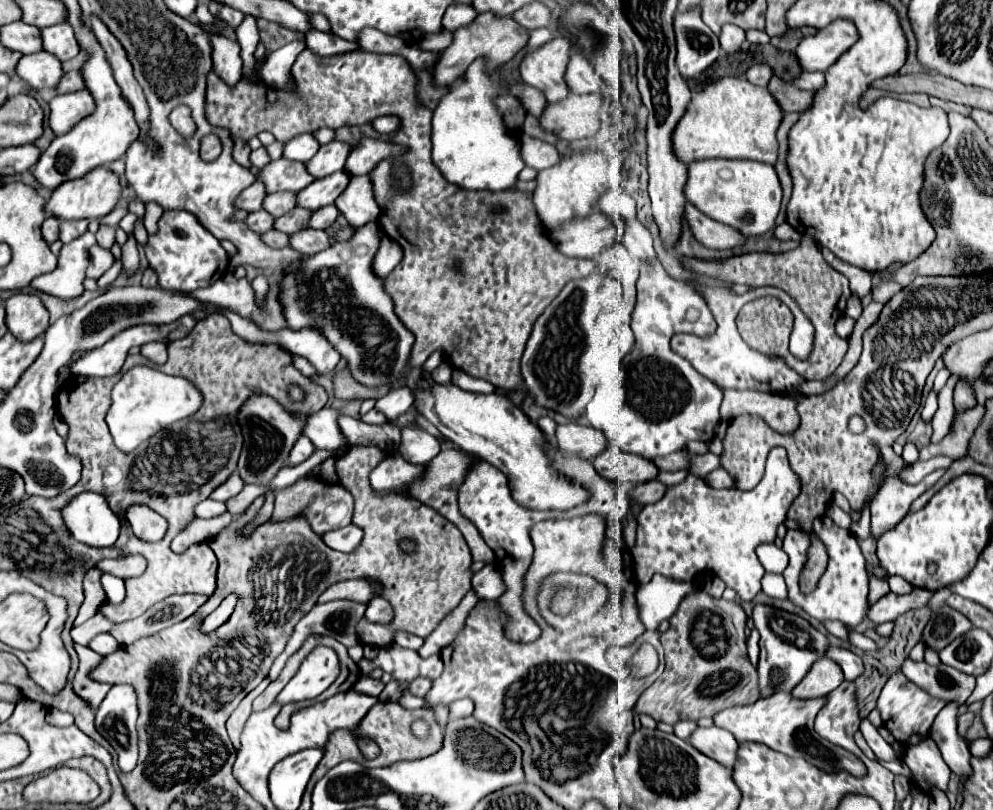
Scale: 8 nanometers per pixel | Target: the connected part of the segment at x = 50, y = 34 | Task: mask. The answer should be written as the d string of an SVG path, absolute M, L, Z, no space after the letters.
M66 23L42 27L40 37L42 37L42 49L52 53L54 57L58 57L60 61L68 61L68 59L76 57L80 51L76 37L74 37L70 25L66 25Z

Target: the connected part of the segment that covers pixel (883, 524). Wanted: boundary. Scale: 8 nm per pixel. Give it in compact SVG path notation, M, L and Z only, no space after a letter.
M936 469L926 475L918 485L902 483L898 477L886 477L872 497L870 511L872 511L872 535L880 537L882 533L894 529L910 509L910 503L918 499L926 489L930 489L946 469Z

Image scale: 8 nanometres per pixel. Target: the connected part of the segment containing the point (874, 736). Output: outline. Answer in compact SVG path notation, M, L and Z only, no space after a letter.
M868 717L862 719L862 723L860 723L860 731L862 731L862 735L864 735L868 747L874 751L874 755L876 755L878 761L884 763L884 761L894 761L894 759L896 759L894 749L892 749L892 747L890 747L882 737L880 737L878 729L870 723Z

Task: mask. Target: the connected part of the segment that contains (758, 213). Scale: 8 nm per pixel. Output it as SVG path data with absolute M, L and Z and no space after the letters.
M694 161L688 165L688 181L684 187L686 199L704 215L730 225L744 237L764 235L774 229L780 211L782 187L772 165L760 161Z

